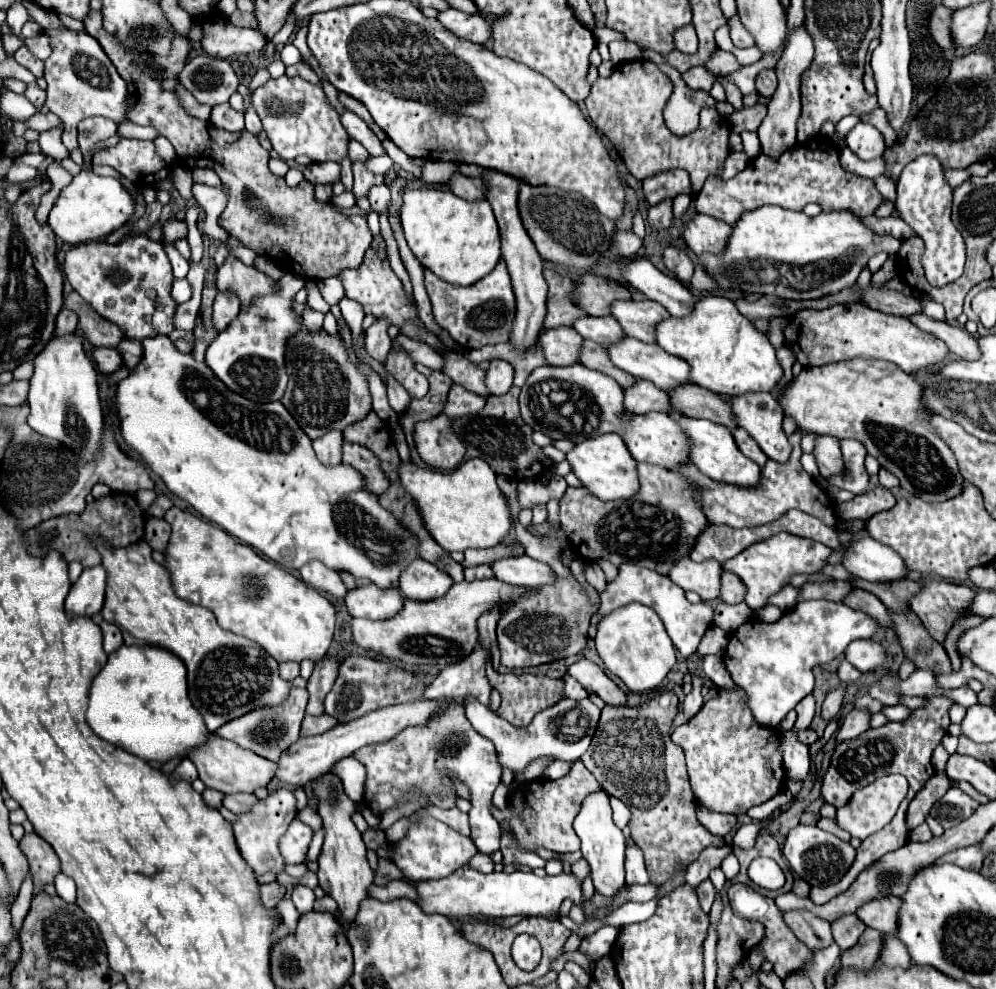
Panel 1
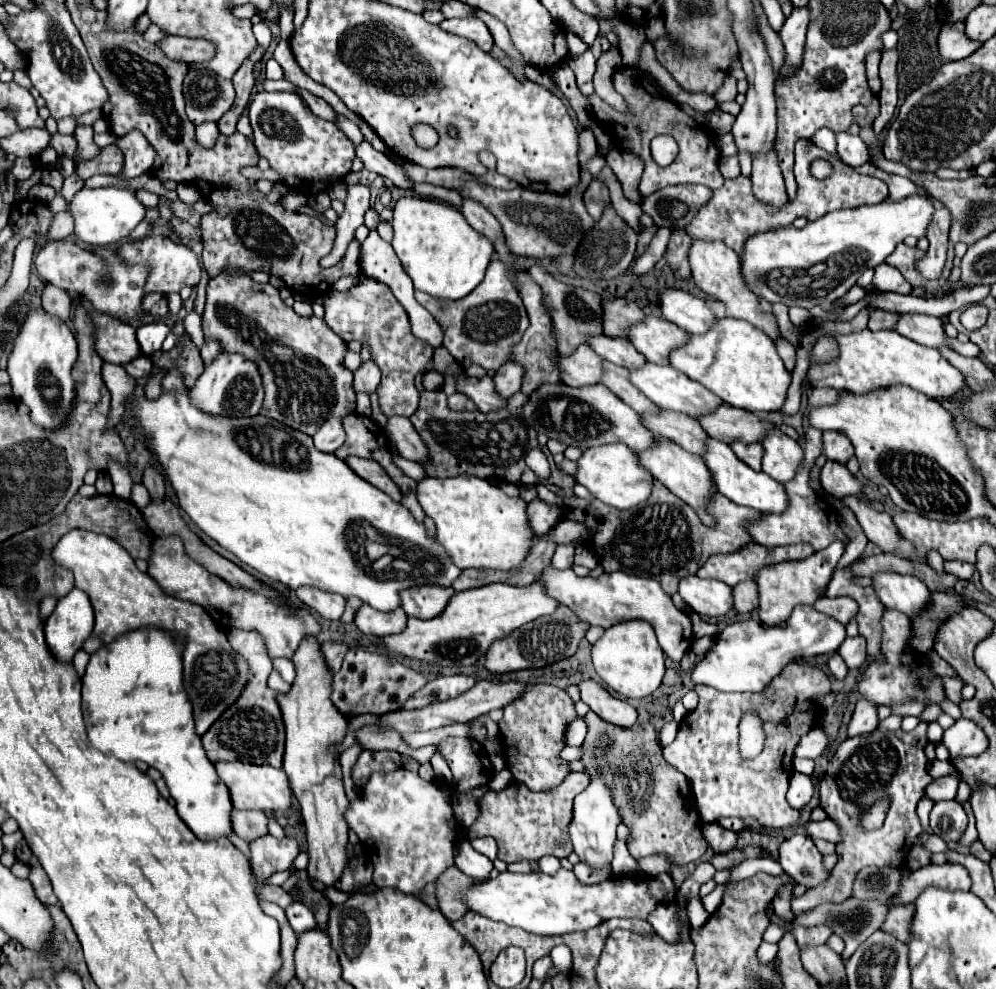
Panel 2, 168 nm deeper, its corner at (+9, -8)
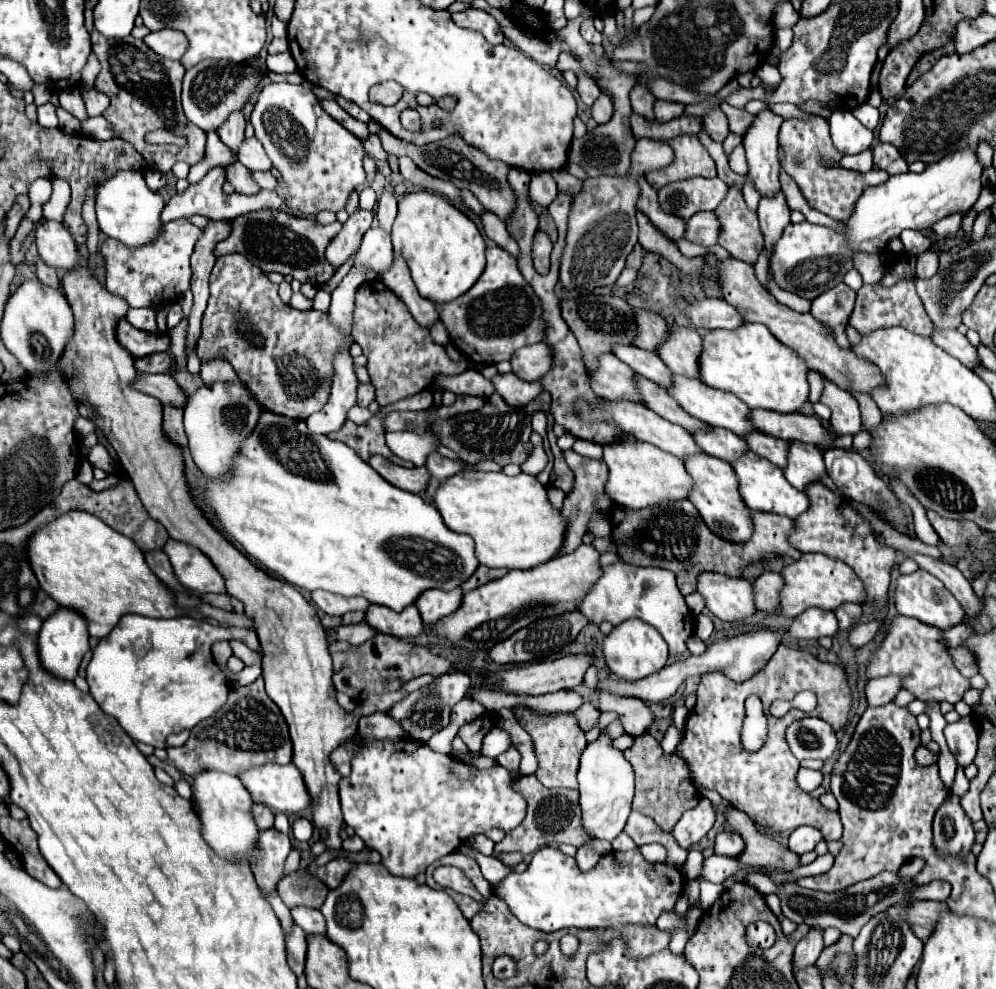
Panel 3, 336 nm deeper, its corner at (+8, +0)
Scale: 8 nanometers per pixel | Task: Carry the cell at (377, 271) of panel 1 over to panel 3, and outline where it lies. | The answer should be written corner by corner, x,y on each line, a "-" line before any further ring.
380,280
366,282
356,292
352,336
362,346
362,352
368,358
366,368
376,388
376,402
380,406
394,404
402,398
426,390
438,376
454,376
468,368
468,362
454,364
446,356
444,348
432,340
430,330
418,326
406,304

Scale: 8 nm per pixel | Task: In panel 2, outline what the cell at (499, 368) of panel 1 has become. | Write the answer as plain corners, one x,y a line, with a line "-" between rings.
505,362
493,376
495,392
499,396
509,398
511,394
519,392
521,380
523,380
523,368
519,364
515,364
515,362

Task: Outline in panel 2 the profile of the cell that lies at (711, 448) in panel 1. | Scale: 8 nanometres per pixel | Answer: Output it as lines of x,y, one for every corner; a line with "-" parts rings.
709,438
705,442
705,452
703,452
701,458
705,460
705,464
707,464
707,468
709,468
711,476
713,476
717,492
721,492
723,496
727,496
735,504
749,506
749,508
753,508
757,512
783,512
787,508
787,496
785,496
783,484
775,482
765,472
755,472
753,468
749,468
747,464
743,464
733,454
733,450
729,448
729,444
717,442
717,440

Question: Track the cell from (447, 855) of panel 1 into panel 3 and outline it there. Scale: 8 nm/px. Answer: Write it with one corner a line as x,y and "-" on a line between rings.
356,732
346,742
356,744
358,748
352,756
350,776
342,778
338,784
344,822
354,828
356,836
360,836
368,848
380,852
382,864
394,876
414,878
416,874
424,872
434,860
440,860
442,856
458,850
466,838
486,834
492,828
510,832
518,824
522,824
526,816
526,798
518,790
514,790
514,780
502,766
476,768
450,754
436,752
428,744
404,738
378,740
364,738

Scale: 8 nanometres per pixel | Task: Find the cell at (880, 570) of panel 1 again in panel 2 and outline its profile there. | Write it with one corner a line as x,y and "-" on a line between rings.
877,572
871,578
871,586
883,606
895,608
907,616
915,616
925,608
929,588
919,578
897,572

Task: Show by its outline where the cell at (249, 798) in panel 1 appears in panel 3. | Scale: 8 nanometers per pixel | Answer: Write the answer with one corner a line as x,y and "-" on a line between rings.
256,804
254,806
254,820
260,830
268,830
274,826
274,812
264,804

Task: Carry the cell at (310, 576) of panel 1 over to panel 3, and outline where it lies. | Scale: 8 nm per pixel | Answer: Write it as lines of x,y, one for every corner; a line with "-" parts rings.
322,590
312,592
312,602
330,616
344,616
346,612
354,612
354,610
366,612
370,606
370,602
362,598
344,598
344,596
334,596
332,592
322,592

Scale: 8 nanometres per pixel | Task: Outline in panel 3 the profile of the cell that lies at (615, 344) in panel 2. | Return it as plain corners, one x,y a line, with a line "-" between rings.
614,346
612,352
622,362
626,362
636,374
660,384
662,388
670,388
670,384
674,382
674,374
654,352
646,352
636,346

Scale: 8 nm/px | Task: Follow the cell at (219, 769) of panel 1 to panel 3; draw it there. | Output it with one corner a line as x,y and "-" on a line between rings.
264,764
240,776
252,800
282,814
300,814
310,806
302,772
294,764

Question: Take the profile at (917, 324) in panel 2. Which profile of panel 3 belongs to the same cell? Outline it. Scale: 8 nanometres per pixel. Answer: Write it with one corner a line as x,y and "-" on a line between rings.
934,330
934,336
932,336
932,342
936,346
942,346
948,354
952,354
954,358
958,358
966,368
970,370
976,370
980,366
980,360
978,360
978,354
976,354
976,348
968,342
968,338
964,334
960,334
958,330
954,332
938,332

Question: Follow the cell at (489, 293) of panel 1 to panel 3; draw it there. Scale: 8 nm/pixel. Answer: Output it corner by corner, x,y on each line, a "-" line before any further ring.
498,246
486,250
486,268
466,294
458,300
436,306
440,310
442,324
450,334
450,342
474,364
488,366
510,360
518,348
546,338
548,326
542,320
540,298
520,274
518,262

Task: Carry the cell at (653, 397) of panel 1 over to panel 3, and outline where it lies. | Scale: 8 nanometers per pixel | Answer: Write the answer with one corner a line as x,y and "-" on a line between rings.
710,428
708,432
696,432
694,438
698,440
698,446
706,454
716,456
726,462
734,462
734,460
742,458
748,450
748,444
742,436
738,436
730,430
724,430
724,428

